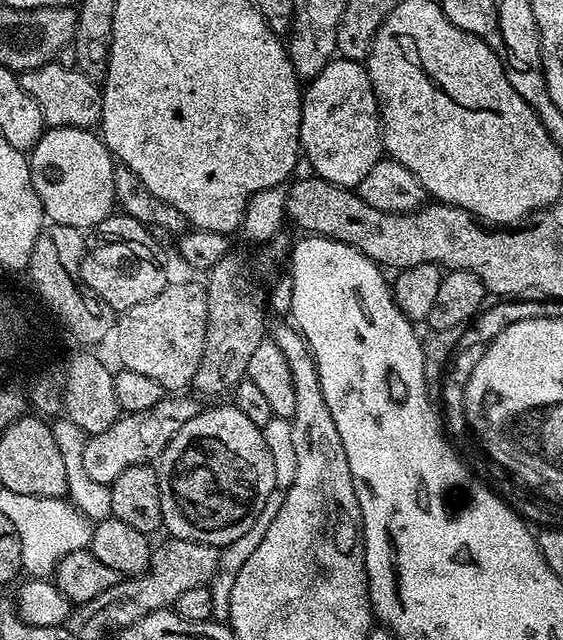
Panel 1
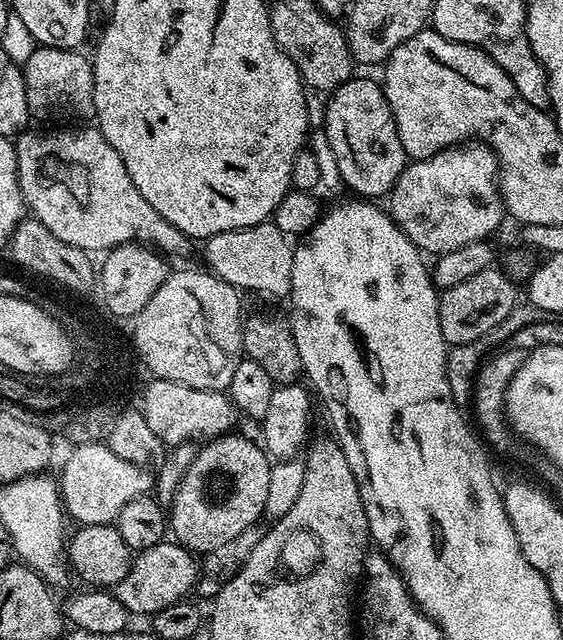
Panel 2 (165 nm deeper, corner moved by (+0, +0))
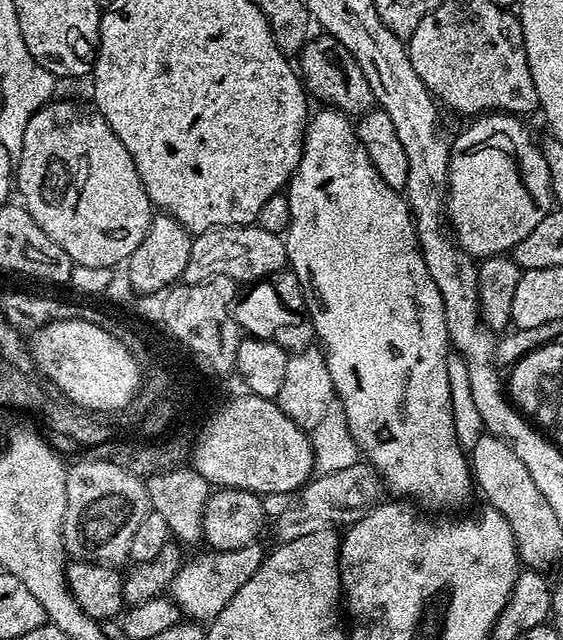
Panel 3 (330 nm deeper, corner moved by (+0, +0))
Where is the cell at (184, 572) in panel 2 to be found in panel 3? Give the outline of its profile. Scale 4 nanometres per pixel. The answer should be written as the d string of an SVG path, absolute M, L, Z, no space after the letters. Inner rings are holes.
M259 543L247 544L238 550L204 550L201 556L193 560L185 559L180 569L172 579L170 599L180 608L181 613L192 622L210 622L250 582L254 570L263 562L266 555L265 549L260 549Z

